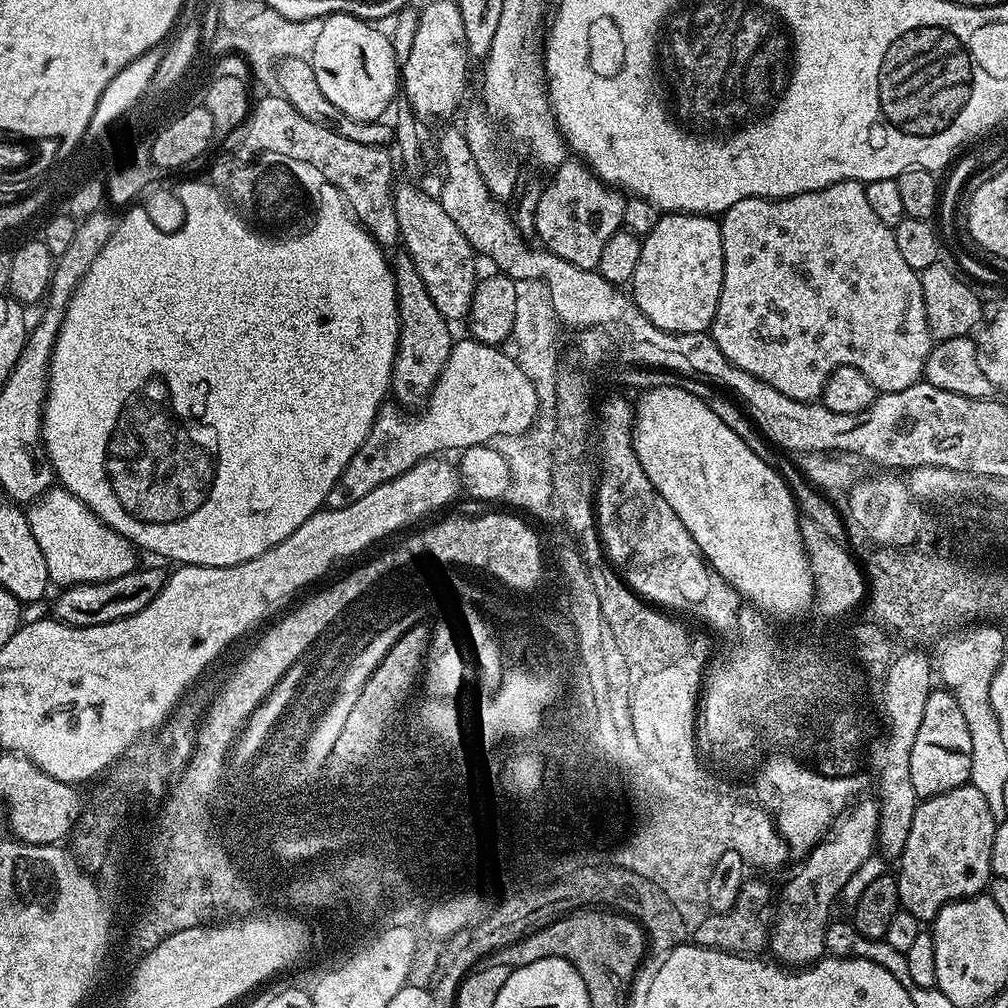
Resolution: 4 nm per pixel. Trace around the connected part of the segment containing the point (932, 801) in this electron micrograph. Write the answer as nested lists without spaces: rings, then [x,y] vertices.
[[[971,783],[946,790],[946,794],[921,799],[910,822],[910,838],[906,838],[906,846],[898,858],[900,872],[895,873],[901,909],[914,914],[914,918],[921,922],[931,922],[936,919],[942,906],[955,900],[965,900],[967,896],[981,895],[993,879],[992,847],[996,826],[986,798]]]

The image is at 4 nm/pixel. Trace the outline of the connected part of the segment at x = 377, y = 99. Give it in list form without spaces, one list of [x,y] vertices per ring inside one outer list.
[[[338,13],[330,16],[324,20],[322,26],[322,34],[319,35],[318,42],[315,43],[314,50],[310,57],[310,63],[314,70],[314,78],[318,78],[318,86],[322,90],[322,94],[326,94],[326,98],[330,98],[330,102],[334,102],[334,106],[338,106],[338,110],[342,110],[342,114],[350,114],[350,118],[355,120],[380,120],[383,117],[383,112],[387,110],[392,104],[392,99],[395,98],[396,92],[398,96],[398,89],[402,84],[402,72],[398,67],[398,56],[396,60],[396,52],[392,49],[392,44],[375,28],[375,23],[369,22],[367,19],[360,19],[356,16],[348,15],[346,13]]]

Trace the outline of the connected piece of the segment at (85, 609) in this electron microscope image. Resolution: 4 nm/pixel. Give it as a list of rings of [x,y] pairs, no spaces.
[[[137,567],[135,572],[122,574],[122,578],[114,578],[110,582],[97,584],[69,584],[64,592],[52,604],[51,615],[62,624],[75,624],[77,628],[94,626],[95,624],[109,624],[127,616],[138,614],[164,588],[165,573],[160,573],[156,568]]]

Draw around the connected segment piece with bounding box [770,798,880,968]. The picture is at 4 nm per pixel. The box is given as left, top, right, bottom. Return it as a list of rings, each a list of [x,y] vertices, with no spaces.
[[[872,798],[857,799],[852,807],[848,809],[843,819],[828,833],[828,837],[813,852],[809,852],[807,856],[803,857],[801,864],[804,865],[793,874],[792,881],[784,888],[784,893],[781,896],[779,893],[778,896],[776,919],[770,937],[770,952],[773,952],[771,955],[779,963],[790,968],[802,968],[815,964],[817,960],[825,955],[824,939],[830,923],[828,911],[831,910],[832,903],[838,900],[838,897],[843,893],[846,882],[850,882],[850,878],[862,866],[862,862],[866,862],[877,851],[876,837],[879,826],[879,803]]]

